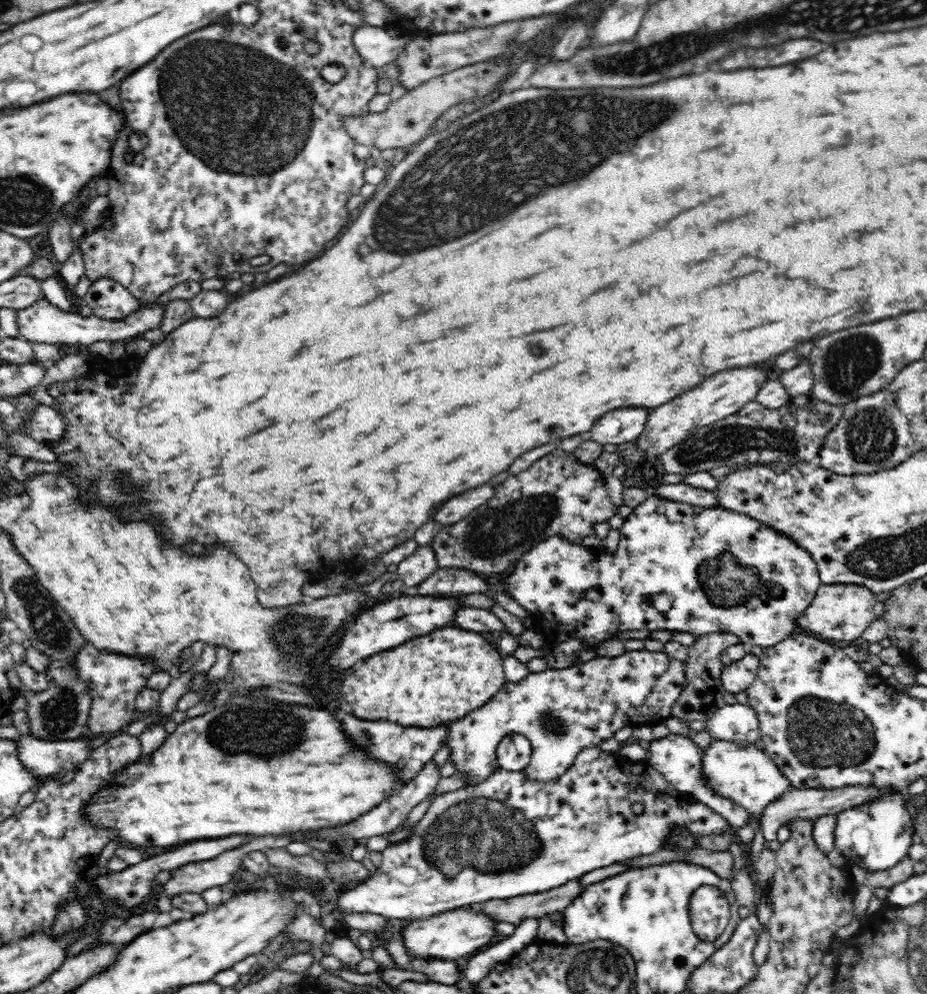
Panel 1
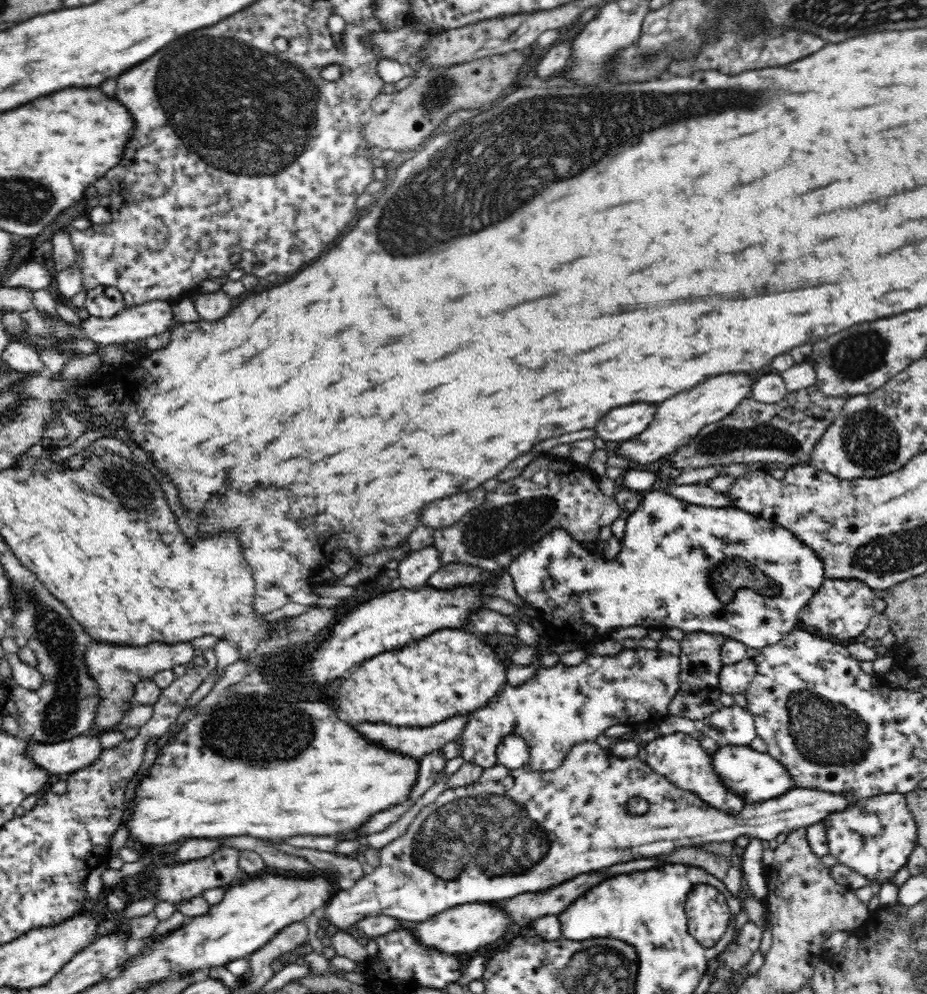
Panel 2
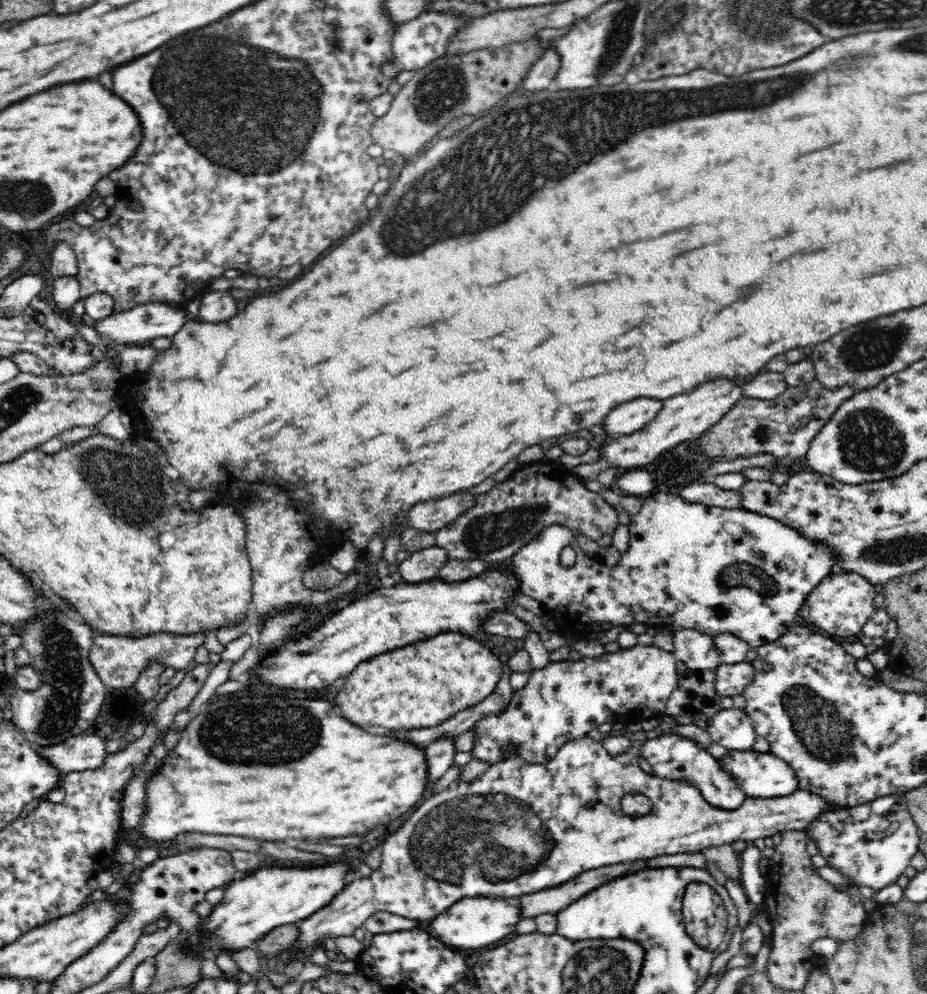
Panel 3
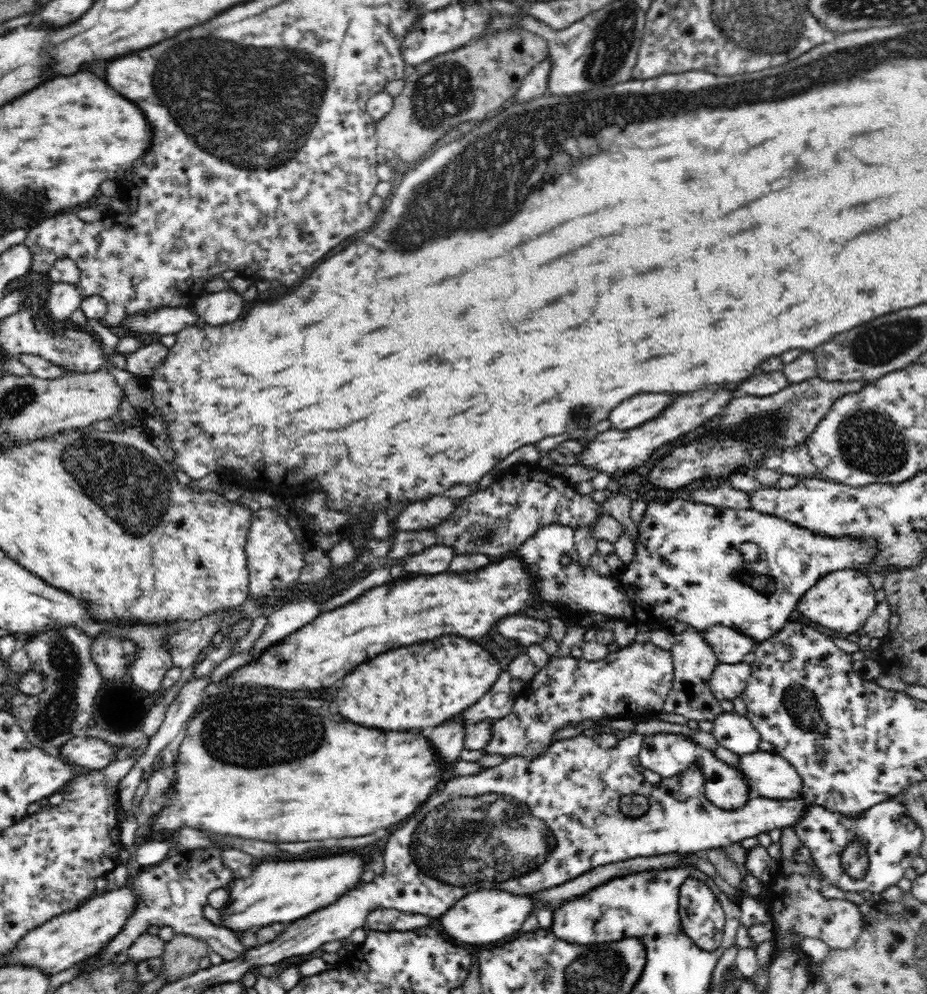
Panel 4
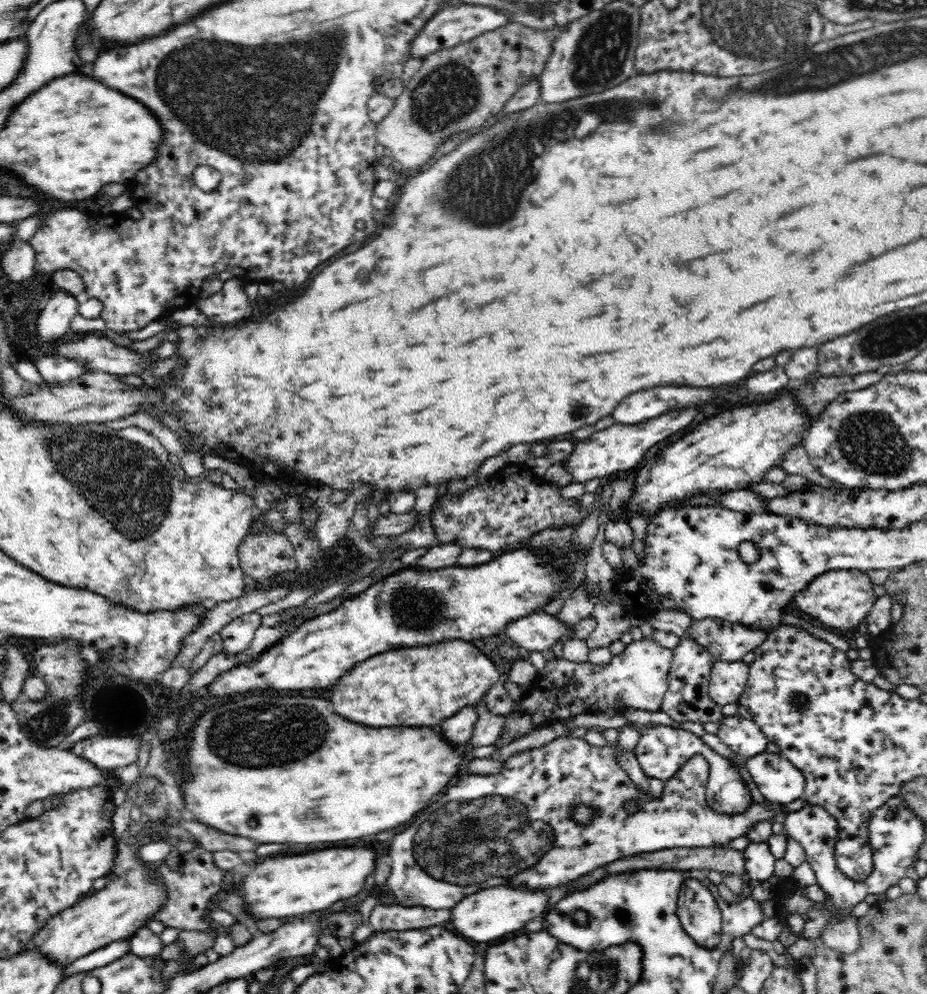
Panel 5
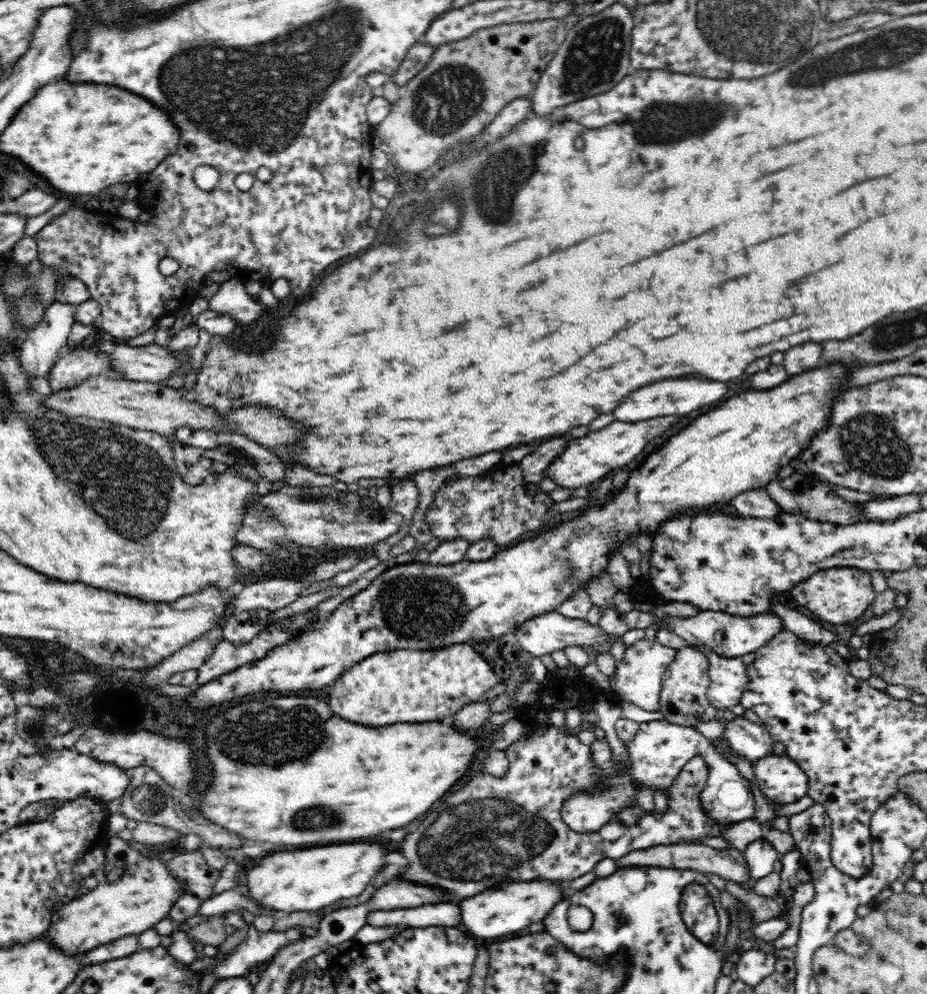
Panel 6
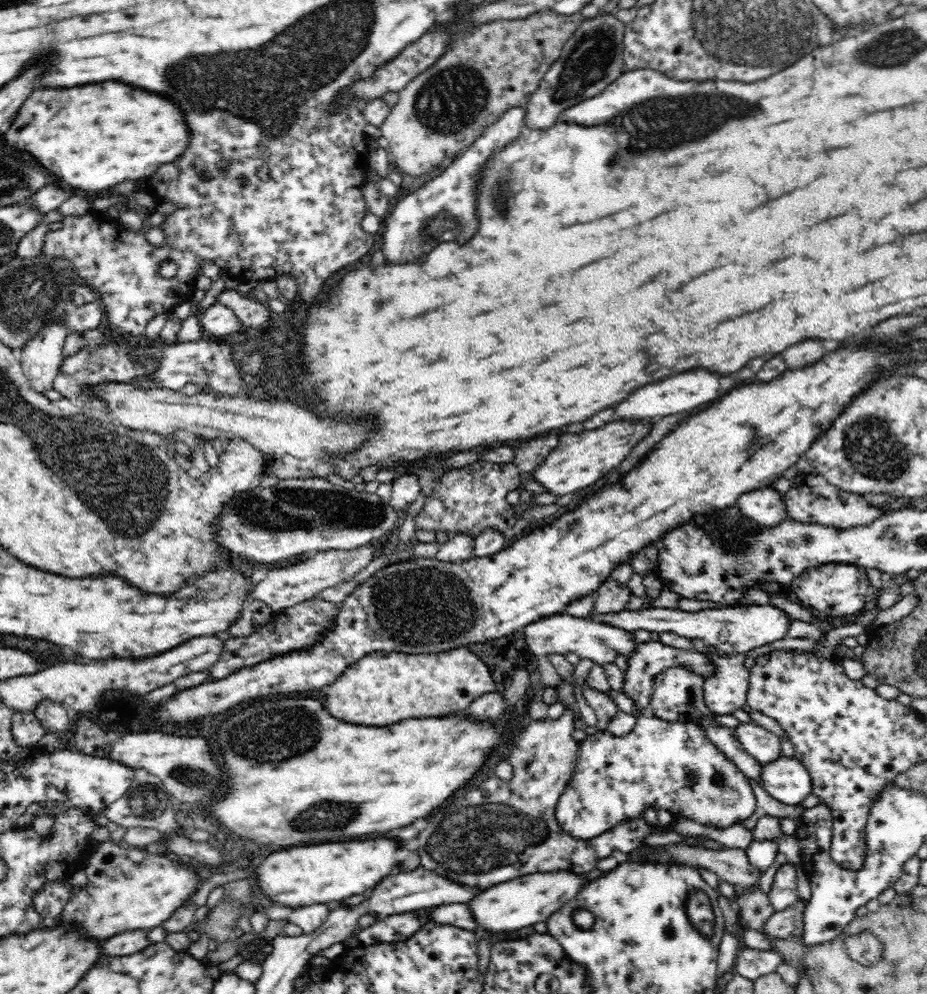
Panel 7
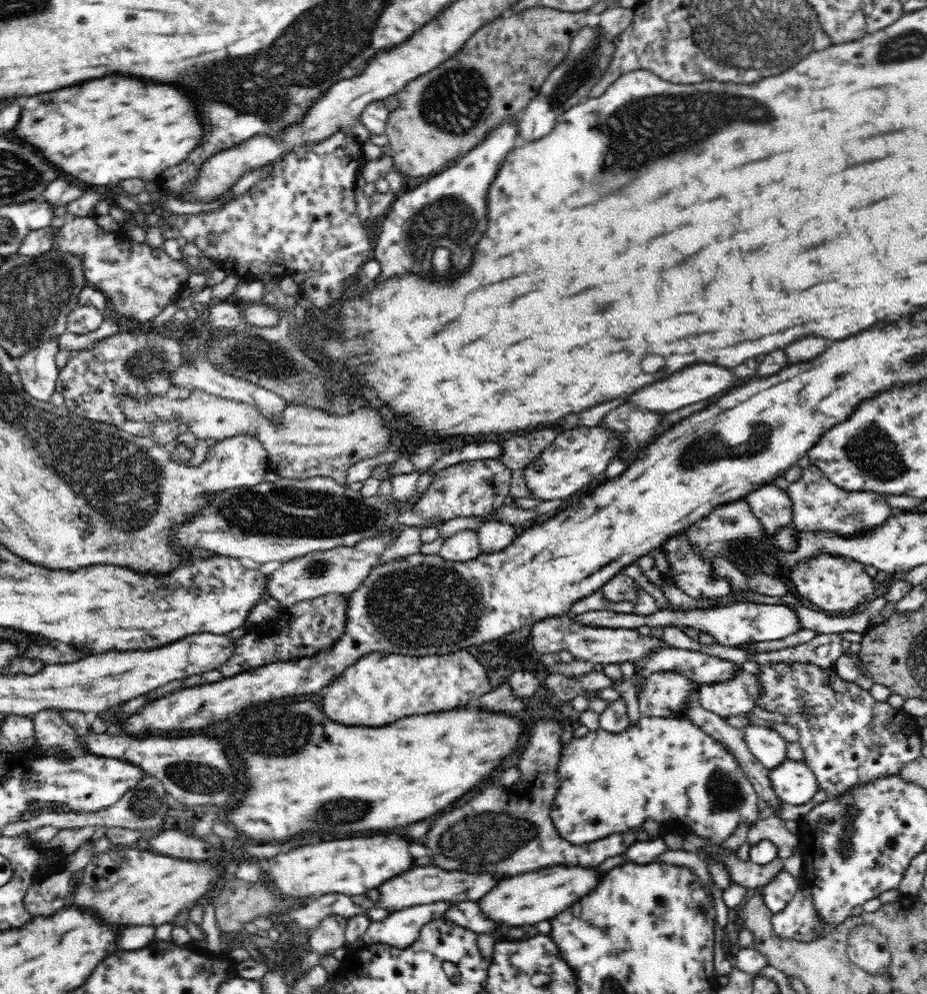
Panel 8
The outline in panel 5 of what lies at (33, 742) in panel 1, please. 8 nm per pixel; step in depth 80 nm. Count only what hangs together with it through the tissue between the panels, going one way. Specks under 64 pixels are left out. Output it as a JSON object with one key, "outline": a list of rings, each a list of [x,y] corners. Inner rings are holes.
{"outline":[[[116,736],[86,737],[79,740],[69,748],[76,756],[89,760],[98,768],[116,769],[136,763],[138,754],[144,739],[140,738],[116,738]]]}

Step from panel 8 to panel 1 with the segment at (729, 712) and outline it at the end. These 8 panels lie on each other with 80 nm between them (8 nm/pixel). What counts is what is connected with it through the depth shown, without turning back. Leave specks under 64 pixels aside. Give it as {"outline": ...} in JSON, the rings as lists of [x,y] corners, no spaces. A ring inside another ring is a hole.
{"outline":[[[747,653],[742,660],[722,666],[721,681],[726,692],[735,695],[745,690],[753,683],[759,669],[759,657]]]}

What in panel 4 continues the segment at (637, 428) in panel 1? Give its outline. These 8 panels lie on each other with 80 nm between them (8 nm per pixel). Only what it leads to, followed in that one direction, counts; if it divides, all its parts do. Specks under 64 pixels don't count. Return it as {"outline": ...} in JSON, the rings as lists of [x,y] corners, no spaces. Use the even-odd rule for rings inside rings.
{"outline":[[[640,394],[624,400],[624,404],[616,406],[610,414],[612,427],[618,430],[630,430],[638,428],[646,421],[656,418],[665,411],[672,402],[674,394]]]}

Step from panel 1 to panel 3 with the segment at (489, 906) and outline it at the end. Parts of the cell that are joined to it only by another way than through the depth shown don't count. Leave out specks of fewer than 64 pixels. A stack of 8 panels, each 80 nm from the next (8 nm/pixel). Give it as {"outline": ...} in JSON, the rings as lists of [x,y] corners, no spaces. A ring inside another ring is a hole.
{"outline":[[[644,860],[606,865],[582,872],[576,878],[572,878],[560,886],[538,891],[536,894],[530,894],[530,896],[522,896],[520,898],[522,918],[534,918],[540,914],[560,912],[566,904],[572,904],[576,898],[588,894],[601,884],[646,868],[648,866]]]}

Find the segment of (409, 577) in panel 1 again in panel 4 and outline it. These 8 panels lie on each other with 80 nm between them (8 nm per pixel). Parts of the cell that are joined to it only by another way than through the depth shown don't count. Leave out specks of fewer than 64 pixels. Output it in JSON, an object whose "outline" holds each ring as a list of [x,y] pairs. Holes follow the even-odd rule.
{"outline":[[[434,545],[408,557],[404,564],[405,576],[441,574],[448,571],[457,552],[451,546]]]}

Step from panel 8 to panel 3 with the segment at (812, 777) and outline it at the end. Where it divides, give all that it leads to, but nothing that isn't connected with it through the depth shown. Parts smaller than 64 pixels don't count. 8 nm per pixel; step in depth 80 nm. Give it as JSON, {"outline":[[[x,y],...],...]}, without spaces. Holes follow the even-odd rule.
{"outline":[[[753,748],[747,751],[731,750],[721,765],[735,778],[747,797],[778,798],[794,794],[799,789],[797,774],[784,759],[770,752],[758,752]]]}

